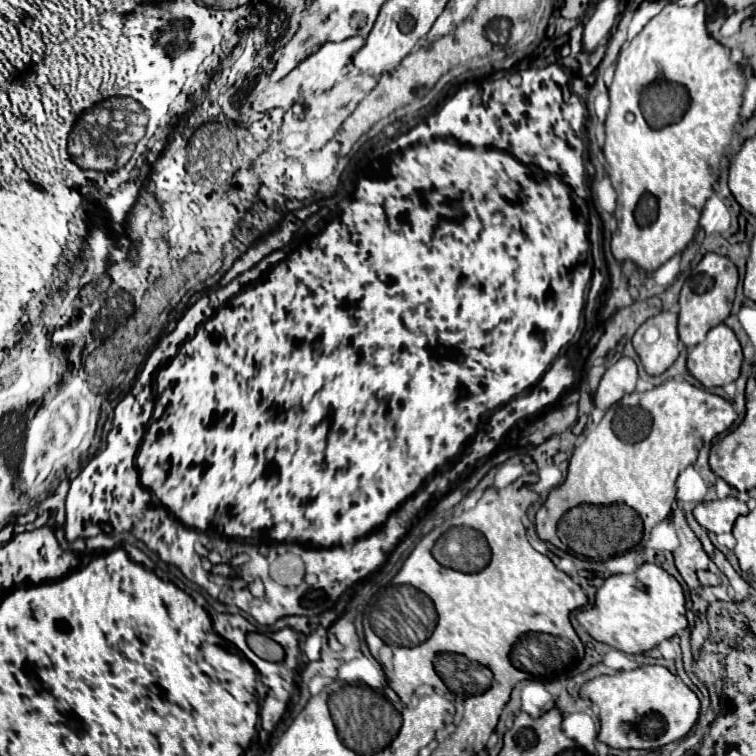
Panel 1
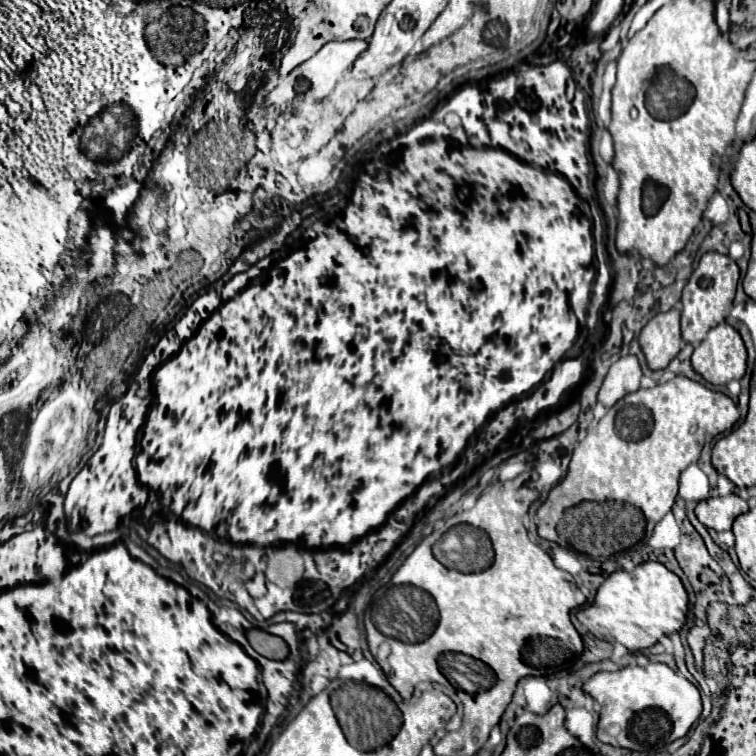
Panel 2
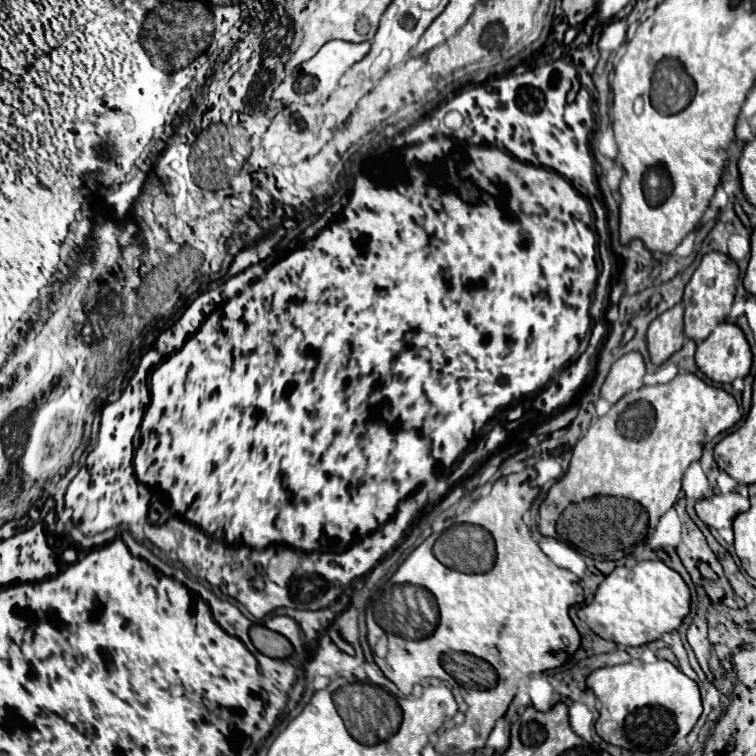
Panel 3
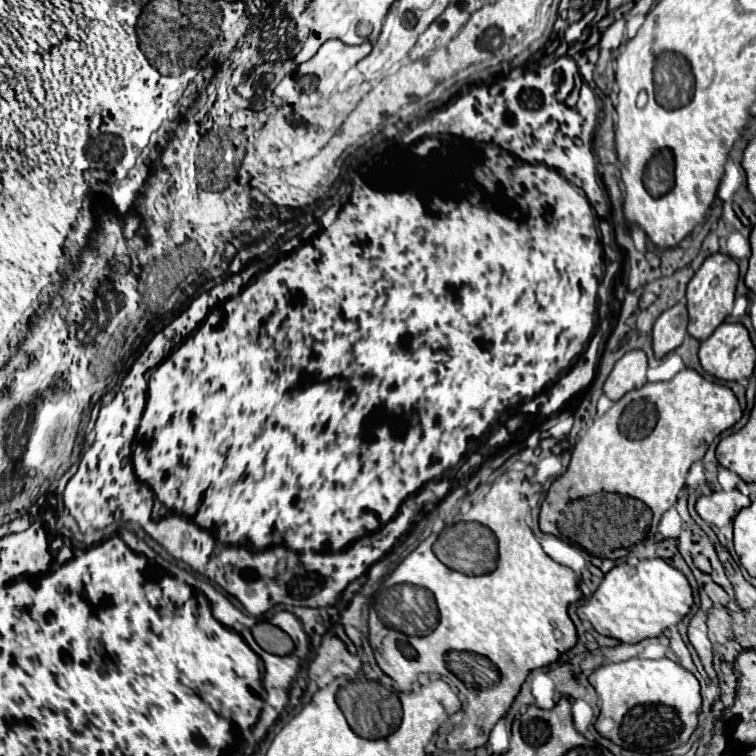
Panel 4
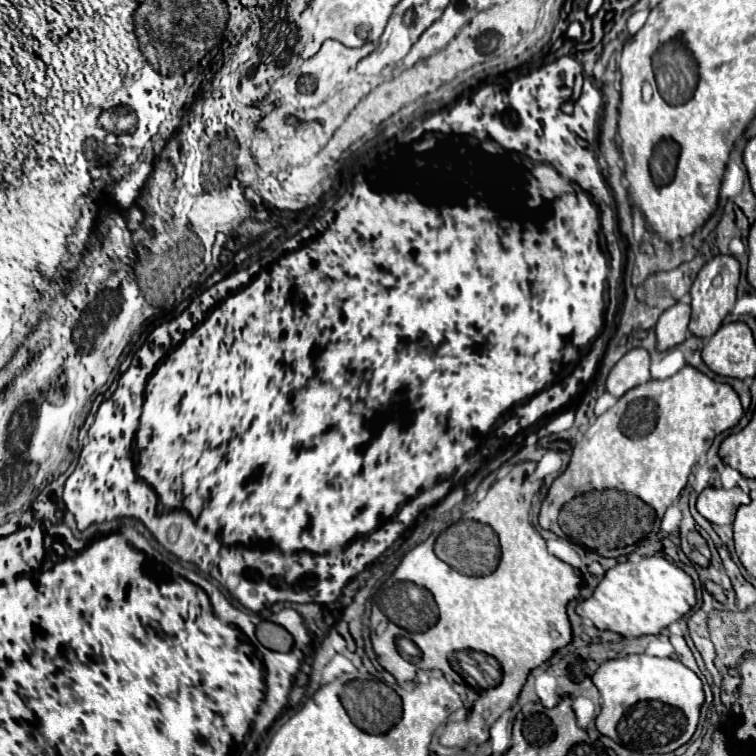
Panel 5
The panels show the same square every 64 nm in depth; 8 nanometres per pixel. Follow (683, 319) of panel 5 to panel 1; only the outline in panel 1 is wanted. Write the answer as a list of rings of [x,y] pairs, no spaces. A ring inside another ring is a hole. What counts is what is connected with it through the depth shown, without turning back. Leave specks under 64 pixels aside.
[[[660,312],[648,318],[632,338],[634,350],[650,376],[660,376],[666,372],[680,354],[676,320],[676,312]]]

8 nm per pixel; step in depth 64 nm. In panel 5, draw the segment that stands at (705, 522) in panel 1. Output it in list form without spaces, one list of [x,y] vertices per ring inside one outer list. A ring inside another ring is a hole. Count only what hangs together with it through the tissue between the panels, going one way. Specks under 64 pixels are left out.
[[[738,486],[724,490],[724,488],[706,488],[696,502],[698,512],[710,522],[710,524],[732,524],[734,514],[742,504],[750,504],[750,496],[744,494]]]

